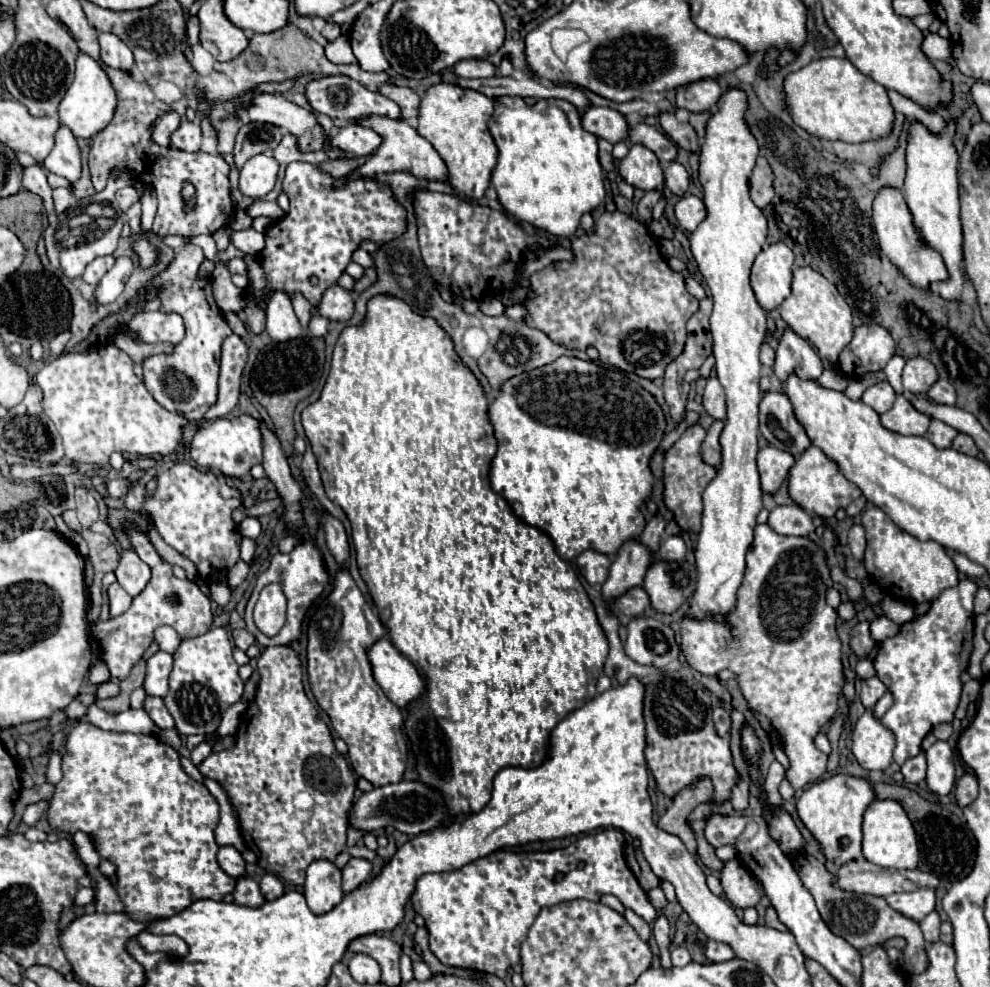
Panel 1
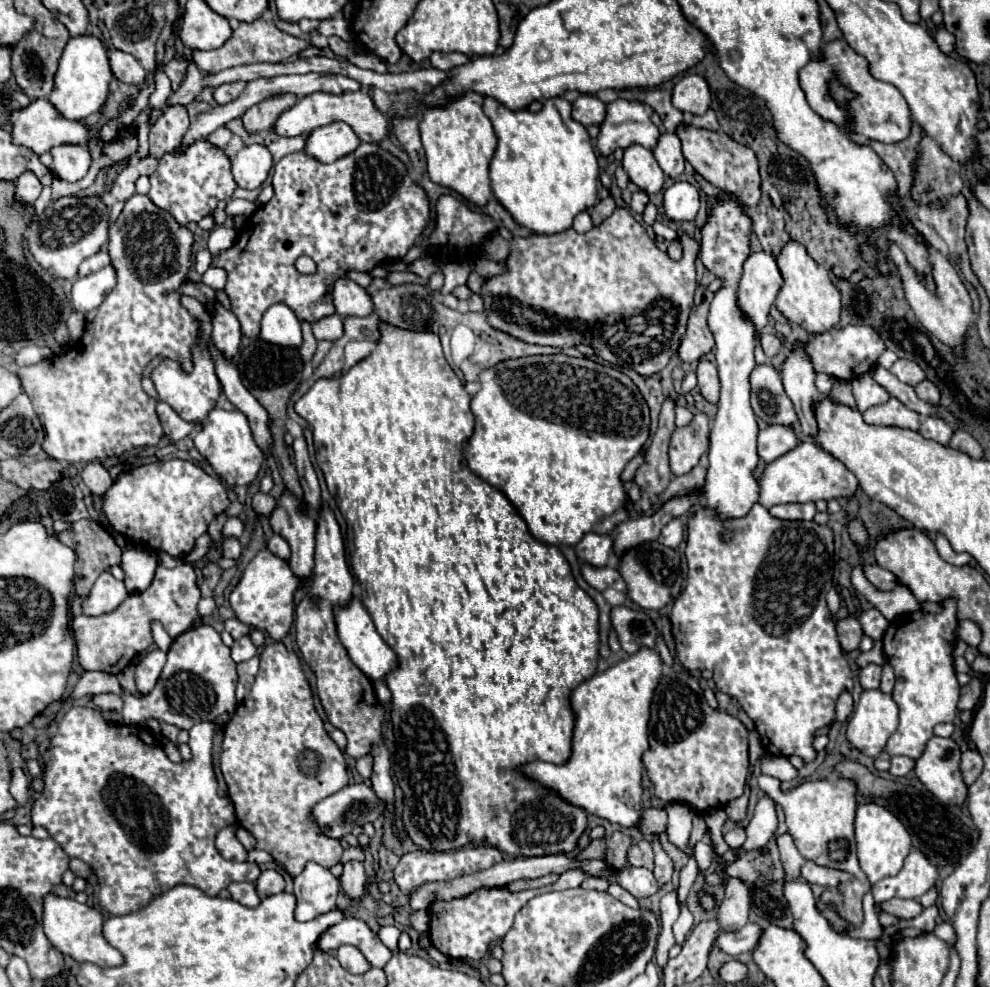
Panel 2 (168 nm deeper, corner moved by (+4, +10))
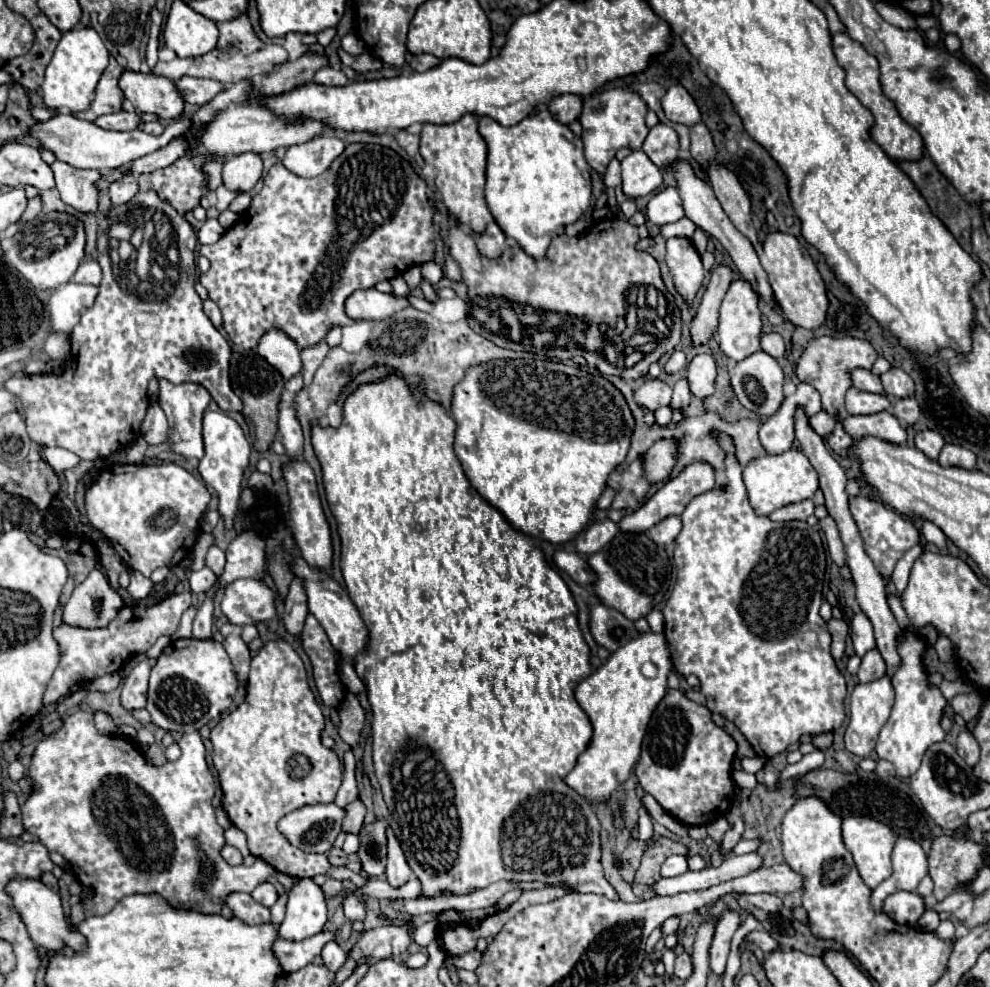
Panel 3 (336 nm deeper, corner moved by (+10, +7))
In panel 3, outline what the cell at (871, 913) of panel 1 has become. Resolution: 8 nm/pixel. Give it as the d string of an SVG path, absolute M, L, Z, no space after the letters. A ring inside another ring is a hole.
M896 891L884 899L884 911L890 915L892 921L914 927L926 911L926 903L918 893Z

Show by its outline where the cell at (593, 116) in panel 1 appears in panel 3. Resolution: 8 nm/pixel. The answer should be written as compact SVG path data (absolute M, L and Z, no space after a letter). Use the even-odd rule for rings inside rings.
M558 95L548 103L548 111L558 123L572 123L582 113L582 99L578 95Z

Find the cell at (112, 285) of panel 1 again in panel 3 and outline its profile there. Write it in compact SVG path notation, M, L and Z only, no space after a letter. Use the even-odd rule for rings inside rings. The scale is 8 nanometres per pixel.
M74 281L64 283L62 287L54 289L48 311L50 311L50 329L54 333L70 333L74 325L80 321L82 313L94 303L98 295L98 287L94 285L80 285Z

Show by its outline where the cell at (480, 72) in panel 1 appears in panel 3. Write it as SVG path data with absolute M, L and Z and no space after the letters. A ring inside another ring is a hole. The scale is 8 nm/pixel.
M414 55L414 59L410 61L410 67L414 71L428 71L432 67L436 67L440 61L434 55Z

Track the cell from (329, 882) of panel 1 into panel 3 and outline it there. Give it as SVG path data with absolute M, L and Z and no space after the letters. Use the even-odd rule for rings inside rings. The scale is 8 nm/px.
M302 879L290 889L286 917L278 927L278 935L290 941L302 941L322 931L326 923L326 899L312 879Z

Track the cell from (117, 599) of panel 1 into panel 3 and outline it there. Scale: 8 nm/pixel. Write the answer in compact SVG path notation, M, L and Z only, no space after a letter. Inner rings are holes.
M94 569L90 575L72 591L64 605L64 623L82 629L106 627L122 609L122 597L110 587L102 571Z

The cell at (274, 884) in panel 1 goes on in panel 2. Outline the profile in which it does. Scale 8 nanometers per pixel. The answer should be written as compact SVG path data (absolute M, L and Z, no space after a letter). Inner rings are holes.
M264 870L256 880L256 890L262 898L284 890L284 876L278 870Z

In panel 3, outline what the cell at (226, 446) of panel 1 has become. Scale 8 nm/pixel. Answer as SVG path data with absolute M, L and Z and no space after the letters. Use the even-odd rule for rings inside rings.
M206 411L204 413L204 421L202 421L202 437L204 437L204 457L200 459L200 475L202 479L214 487L214 491L218 493L218 513L224 519L224 527L232 529L232 519L234 513L238 509L238 501L240 501L240 489L242 489L242 479L244 479L244 471L248 467L248 457L250 457L250 445L244 437L244 431L240 429L240 425L230 419L226 413L218 411Z

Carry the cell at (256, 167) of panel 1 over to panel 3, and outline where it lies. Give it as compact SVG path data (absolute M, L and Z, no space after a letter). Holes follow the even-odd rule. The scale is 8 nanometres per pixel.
M242 153L224 159L222 179L226 189L234 193L250 191L260 177L262 177L262 159L256 153Z

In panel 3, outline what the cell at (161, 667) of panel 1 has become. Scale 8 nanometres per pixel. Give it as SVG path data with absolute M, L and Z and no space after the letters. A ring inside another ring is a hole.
M144 659L126 677L124 687L122 687L122 695L120 695L120 703L128 713L134 713L136 709L146 707L148 675L150 675L150 669L154 667L154 663L156 663L156 659Z

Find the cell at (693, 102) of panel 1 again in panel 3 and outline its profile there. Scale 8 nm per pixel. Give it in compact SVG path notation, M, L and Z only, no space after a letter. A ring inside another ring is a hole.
M672 85L666 91L662 97L662 109L672 123L682 123L688 127L700 123L700 111L682 85Z

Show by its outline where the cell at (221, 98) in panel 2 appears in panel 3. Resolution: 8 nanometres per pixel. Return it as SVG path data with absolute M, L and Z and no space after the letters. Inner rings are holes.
M180 77L176 81L176 89L182 95L186 103L192 105L204 105L208 103L216 93L222 91L222 85L214 79L202 79L202 77Z

